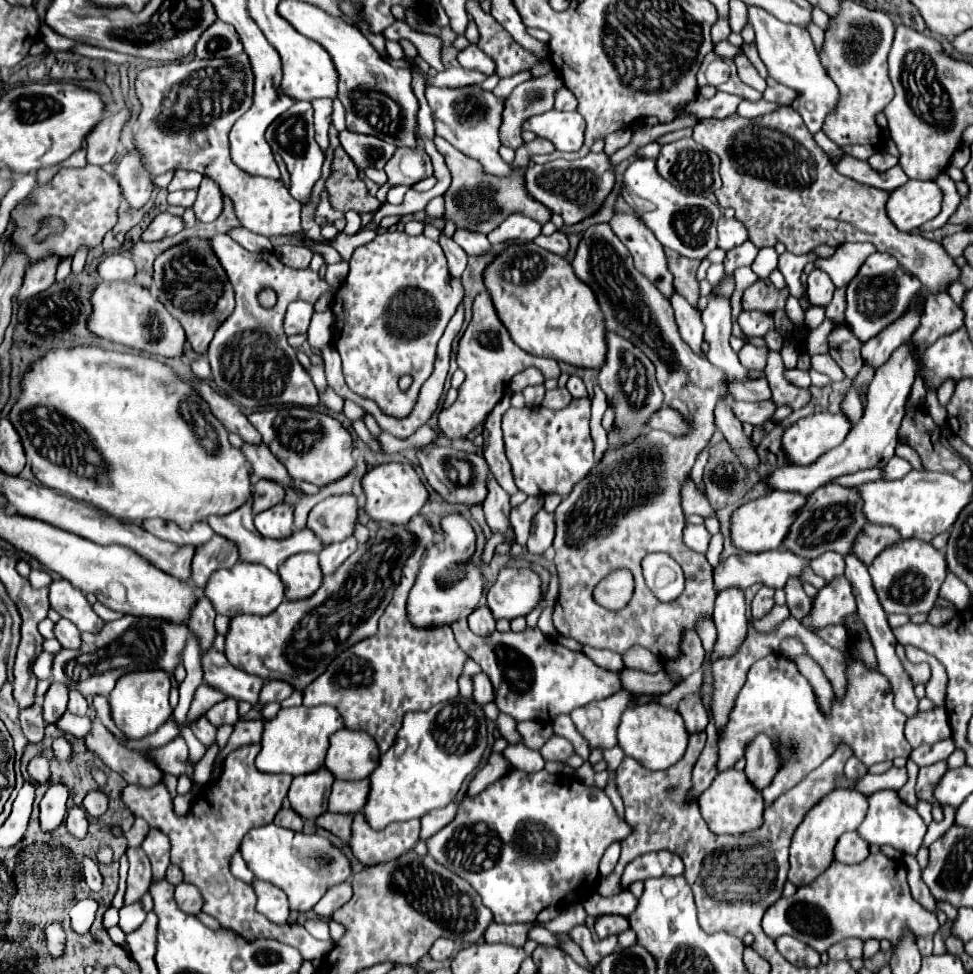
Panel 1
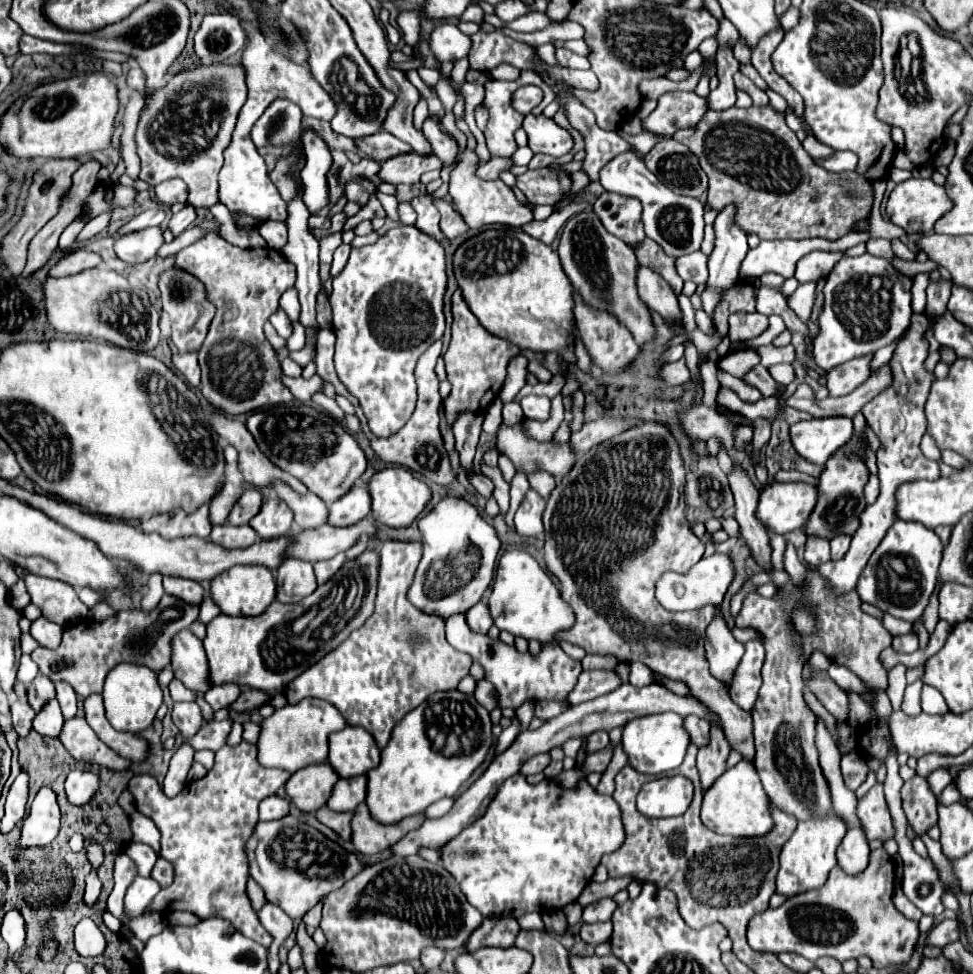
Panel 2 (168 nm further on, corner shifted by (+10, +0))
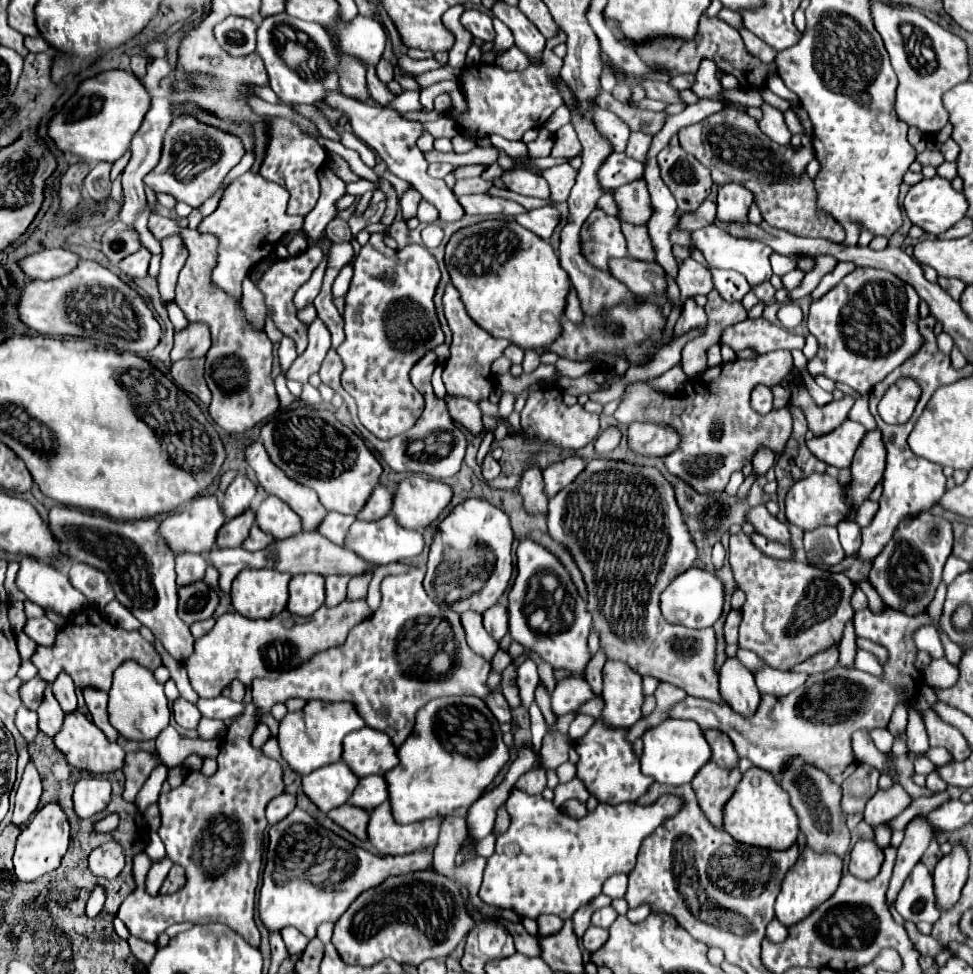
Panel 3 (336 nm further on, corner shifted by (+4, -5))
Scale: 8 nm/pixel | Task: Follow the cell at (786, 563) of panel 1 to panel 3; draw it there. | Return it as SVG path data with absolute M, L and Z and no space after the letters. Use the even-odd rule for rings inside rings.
M691 567L685 573L677 575L677 579L673 579L673 583L669 583L669 587L661 593L659 609L667 623L683 625L689 629L711 627L719 619L723 609L723 583L713 573Z

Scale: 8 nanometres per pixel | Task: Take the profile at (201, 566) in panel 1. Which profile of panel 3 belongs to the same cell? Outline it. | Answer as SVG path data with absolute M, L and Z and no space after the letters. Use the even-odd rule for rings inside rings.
M253 525L249 537L243 543L243 549L247 549L247 551L259 551L259 549L265 549L271 541L273 541L273 535L269 535L269 533L261 531L257 525Z

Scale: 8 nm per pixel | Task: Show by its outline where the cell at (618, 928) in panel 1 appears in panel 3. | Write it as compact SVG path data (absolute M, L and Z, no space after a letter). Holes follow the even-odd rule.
M591 925L591 927L585 931L585 935L583 935L583 947L593 953L593 951L597 951L597 949L605 943L607 937L609 937L609 933L607 933L605 929Z

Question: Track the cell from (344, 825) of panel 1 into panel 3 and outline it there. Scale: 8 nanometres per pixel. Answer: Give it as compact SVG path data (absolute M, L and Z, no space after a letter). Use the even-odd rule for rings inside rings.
M341 805L333 811L327 813L335 823L339 823L341 827L345 827L349 833L353 833L357 839L365 841L367 839L367 823L369 823L369 813L361 807L355 805Z

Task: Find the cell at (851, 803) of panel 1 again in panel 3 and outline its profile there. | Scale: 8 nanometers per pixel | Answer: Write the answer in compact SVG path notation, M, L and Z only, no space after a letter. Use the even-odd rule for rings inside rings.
M805 849L805 855L797 859L797 863L787 871L783 879L781 891L775 901L775 917L787 927L797 925L805 917L809 917L823 901L827 901L837 891L841 867L843 867L841 859L833 859L833 855L813 855L813 851Z

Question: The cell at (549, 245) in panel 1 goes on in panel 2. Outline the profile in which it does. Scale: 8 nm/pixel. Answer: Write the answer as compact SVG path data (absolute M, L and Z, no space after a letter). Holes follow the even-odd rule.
M573 202L573 204L569 204L569 206L561 208L561 210L555 210L543 222L537 222L537 220L529 222L527 226L523 226L523 232L529 234L529 236L533 236L533 238L537 238L537 240L541 240L543 244L549 244L551 246L553 240L557 238L559 230L561 230L561 226L567 222L567 218L573 216L573 214L577 214L577 212L581 212L581 210L583 210L583 204Z

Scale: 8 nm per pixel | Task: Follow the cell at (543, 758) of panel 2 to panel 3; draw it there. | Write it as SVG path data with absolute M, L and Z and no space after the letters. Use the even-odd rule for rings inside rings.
M543 769L527 771L515 783L515 789L521 789L521 791L525 791L529 795L541 795L541 791L545 787L547 787L547 779L545 779L545 771Z

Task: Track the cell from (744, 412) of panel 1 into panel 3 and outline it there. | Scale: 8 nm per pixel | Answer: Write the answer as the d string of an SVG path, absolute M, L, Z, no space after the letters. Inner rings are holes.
M633 423L627 427L627 445L639 455L661 457L677 447L677 435L665 427L653 427L653 423Z

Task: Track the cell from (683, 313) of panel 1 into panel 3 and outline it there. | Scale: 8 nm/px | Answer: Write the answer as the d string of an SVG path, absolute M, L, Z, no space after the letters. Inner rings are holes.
M631 257L609 259L609 271L615 279L625 283L633 295L653 297L667 289L665 271L663 267L657 267L657 263L645 263Z

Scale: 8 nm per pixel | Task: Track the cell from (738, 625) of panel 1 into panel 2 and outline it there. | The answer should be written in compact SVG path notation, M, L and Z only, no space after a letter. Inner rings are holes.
M715 608L715 618L705 632L705 658L711 668L711 674L721 682L731 682L735 666L743 656L743 644L737 642L727 626L721 608Z

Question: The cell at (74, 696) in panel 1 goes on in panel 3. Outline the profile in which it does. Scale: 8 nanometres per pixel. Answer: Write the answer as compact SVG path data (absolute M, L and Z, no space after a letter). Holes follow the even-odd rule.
M61 673L61 675L51 683L51 687L53 687L55 699L59 701L59 705L61 705L61 709L63 709L65 713L77 709L75 683L73 683L73 679L71 679L67 673Z

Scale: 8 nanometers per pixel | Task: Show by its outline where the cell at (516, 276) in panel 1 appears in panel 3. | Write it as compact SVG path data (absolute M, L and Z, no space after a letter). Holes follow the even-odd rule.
M485 219L455 231L445 245L445 265L451 275L451 283L461 293L467 313L489 335L503 337L521 349L543 349L557 339L571 287L567 279L569 275L565 275L565 269L559 265L553 247L529 229L521 227L515 219Z

